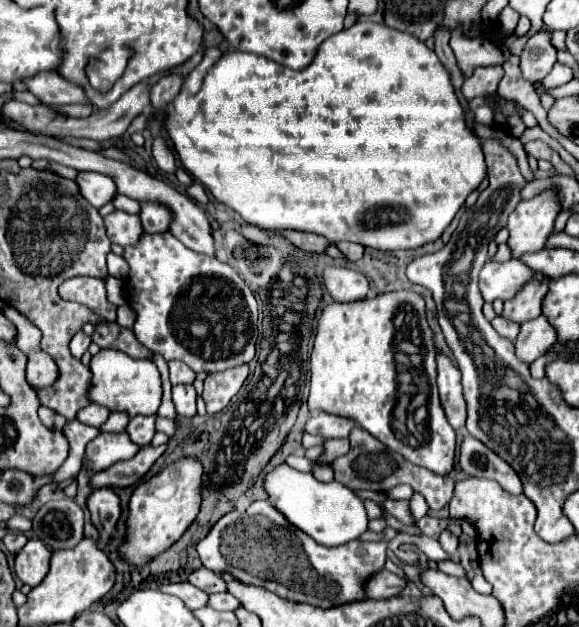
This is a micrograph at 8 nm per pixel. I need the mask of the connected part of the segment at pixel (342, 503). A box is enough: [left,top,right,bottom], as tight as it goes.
[263,463,369,547]

